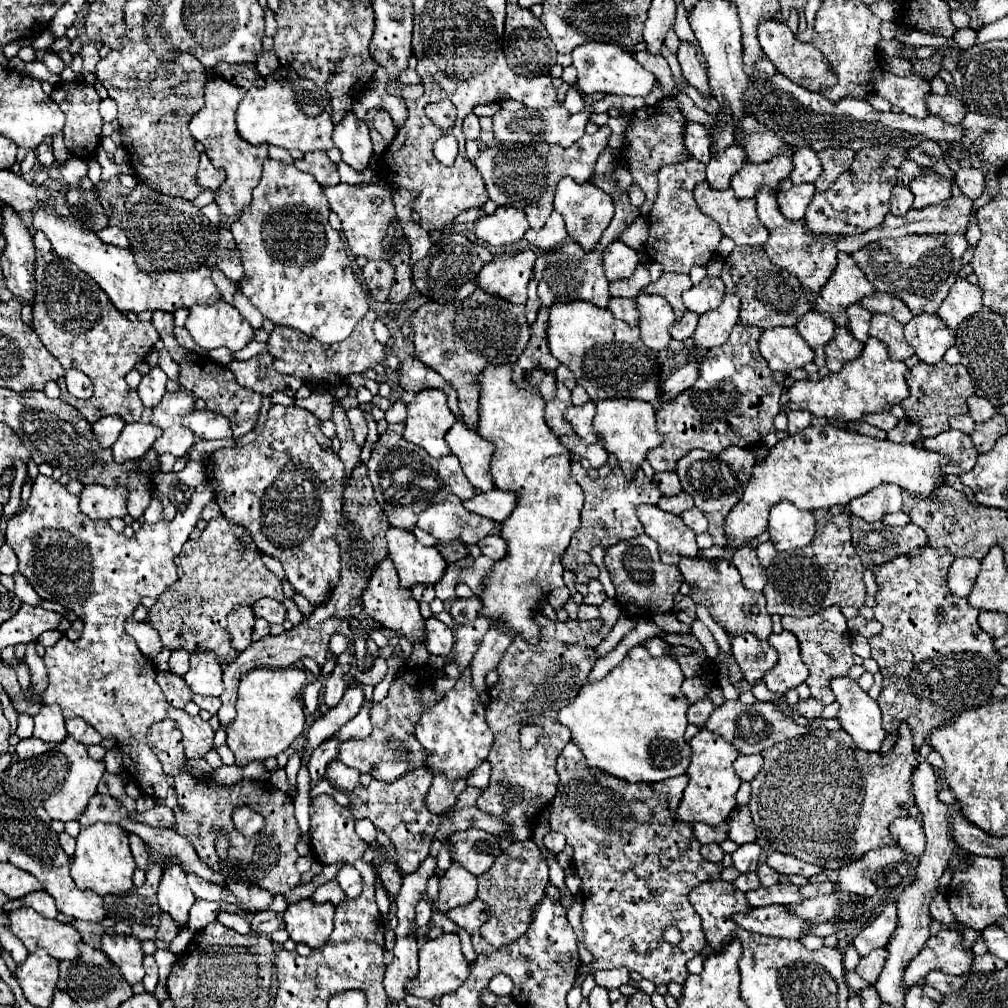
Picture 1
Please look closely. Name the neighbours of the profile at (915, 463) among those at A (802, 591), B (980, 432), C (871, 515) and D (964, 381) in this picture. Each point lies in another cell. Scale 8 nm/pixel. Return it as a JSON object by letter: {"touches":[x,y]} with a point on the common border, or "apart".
{"A":{"touches":[820,508]},"B":"apart","C":{"touches":[875,488]},"D":{"touches":[917,446]}}

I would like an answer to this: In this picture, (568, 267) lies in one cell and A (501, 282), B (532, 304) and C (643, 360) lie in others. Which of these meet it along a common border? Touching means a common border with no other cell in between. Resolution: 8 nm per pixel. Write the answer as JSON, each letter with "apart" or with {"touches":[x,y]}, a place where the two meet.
{"A":{"touches":[533,265]},"B":{"touches":[537,290]},"C":{"touches":[579,300]}}

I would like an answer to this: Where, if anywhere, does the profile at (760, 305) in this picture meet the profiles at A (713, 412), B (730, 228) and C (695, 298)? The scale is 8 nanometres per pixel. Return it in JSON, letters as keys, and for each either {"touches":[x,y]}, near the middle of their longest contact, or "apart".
{"A":{"touches":[751,325]},"B":{"touches":[749,245]},"C":{"touches":[723,284]}}

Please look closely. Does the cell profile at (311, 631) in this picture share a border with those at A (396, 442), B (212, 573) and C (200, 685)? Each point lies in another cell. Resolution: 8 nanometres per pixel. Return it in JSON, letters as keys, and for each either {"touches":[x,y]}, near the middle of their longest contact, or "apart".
{"A":{"touches":[374,496]},"B":{"touches":[233,661]},"C":{"touches":[222,682]}}

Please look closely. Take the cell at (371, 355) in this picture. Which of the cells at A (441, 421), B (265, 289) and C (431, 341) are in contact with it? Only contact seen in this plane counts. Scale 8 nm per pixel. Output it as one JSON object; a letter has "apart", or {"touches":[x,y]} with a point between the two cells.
{"A":"apart","B":{"touches":[320,341]},"C":"apart"}

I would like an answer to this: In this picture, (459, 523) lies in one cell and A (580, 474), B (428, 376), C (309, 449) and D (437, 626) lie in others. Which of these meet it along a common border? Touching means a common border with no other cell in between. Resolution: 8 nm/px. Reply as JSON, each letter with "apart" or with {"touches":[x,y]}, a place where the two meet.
{"A":"apart","B":"apart","C":"apart","D":"apart"}

